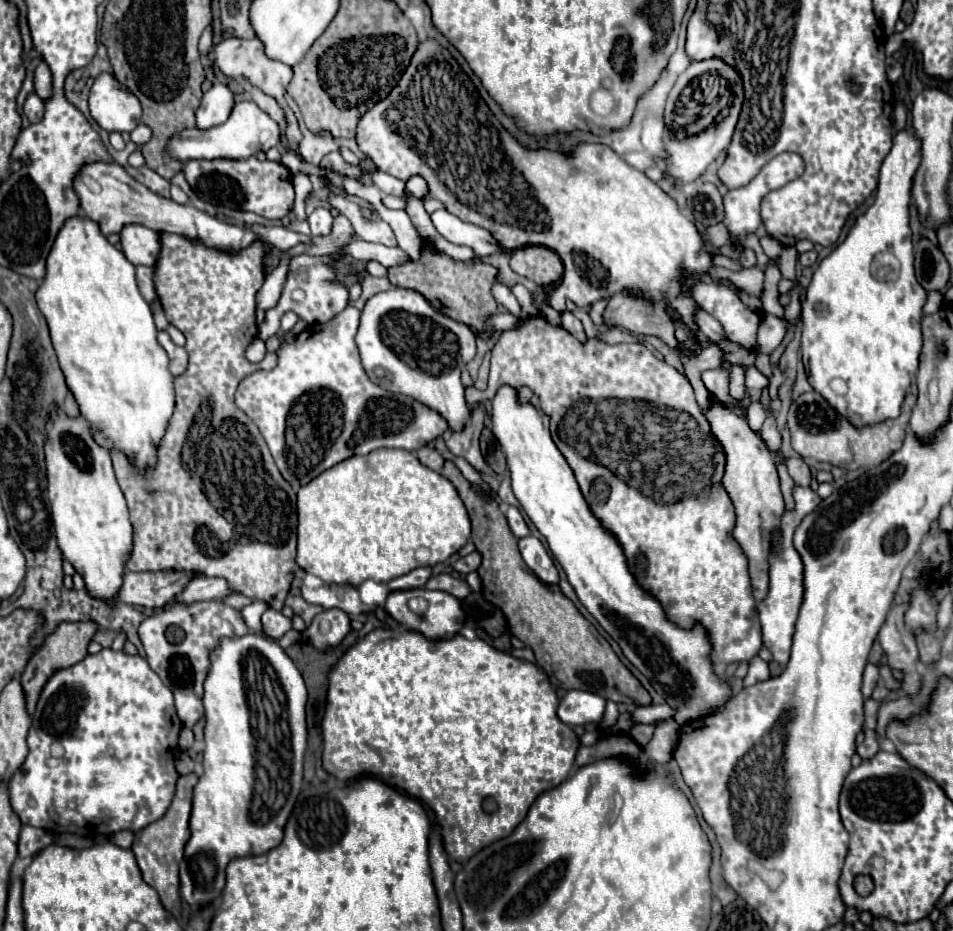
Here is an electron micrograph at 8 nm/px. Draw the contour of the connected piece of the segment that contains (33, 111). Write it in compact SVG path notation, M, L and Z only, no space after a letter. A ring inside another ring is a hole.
M34 92L28 94L28 98L24 102L24 114L28 116L30 122L38 122L42 118L42 114L44 114L44 102L42 102L42 98L38 94L34 94Z

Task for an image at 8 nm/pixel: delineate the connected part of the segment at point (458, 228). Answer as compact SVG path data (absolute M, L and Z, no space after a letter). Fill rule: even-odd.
M436 210L430 216L432 216L432 222L434 222L436 230L448 242L472 248L478 258L496 256L496 254L502 254L506 250L486 228L462 222L460 218L450 214L448 210Z

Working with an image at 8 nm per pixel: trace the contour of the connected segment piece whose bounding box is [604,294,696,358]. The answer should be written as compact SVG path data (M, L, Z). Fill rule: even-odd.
M628 294L612 296L604 310L604 322L632 334L658 336L680 358L694 358L696 354L692 348L686 348L676 340L674 326L664 316L664 306L652 306L650 302L644 302L644 298L628 298Z

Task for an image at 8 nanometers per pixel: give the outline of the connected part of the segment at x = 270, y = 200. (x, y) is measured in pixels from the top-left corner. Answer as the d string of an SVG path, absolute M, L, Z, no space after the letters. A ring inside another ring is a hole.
M250 156L246 160L190 160L184 164L182 172L200 200L210 204L256 212L270 220L282 220L294 206L294 186L290 180L290 170L280 162L260 162L256 156Z

